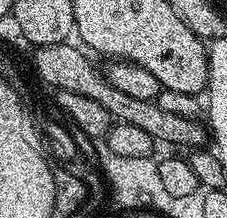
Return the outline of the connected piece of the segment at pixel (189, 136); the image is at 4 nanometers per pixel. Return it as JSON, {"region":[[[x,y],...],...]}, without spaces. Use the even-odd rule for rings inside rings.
{"region":[[[62,41],[52,45],[40,45],[34,50],[35,73],[45,84],[52,85],[52,90],[74,91],[75,94],[85,95],[88,99],[97,99],[97,103],[101,103],[101,107],[105,107],[105,111],[109,111],[109,115],[116,122],[133,123],[133,127],[149,131],[149,135],[157,143],[163,144],[164,141],[167,145],[180,145],[187,151],[192,147],[202,146],[206,142],[203,140],[208,140],[209,133],[204,122],[202,125],[202,120],[185,115],[173,115],[170,111],[164,111],[155,101],[133,99],[130,95],[125,95],[125,91],[117,91],[117,87],[113,87],[113,83],[107,81],[104,70],[98,69],[90,61],[92,58],[78,44],[71,44]]]}

